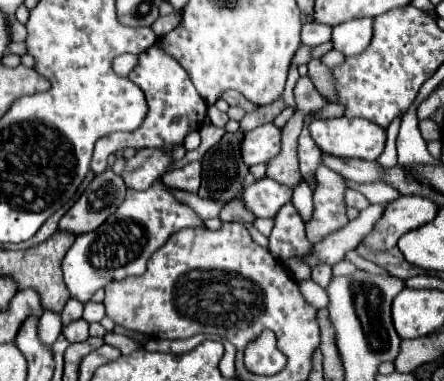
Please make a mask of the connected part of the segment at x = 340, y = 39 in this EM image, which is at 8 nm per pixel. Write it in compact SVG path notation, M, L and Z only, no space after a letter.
M359 18L335 26L331 40L335 44L335 50L343 52L345 56L355 56L369 46L371 36L373 36L373 18Z

